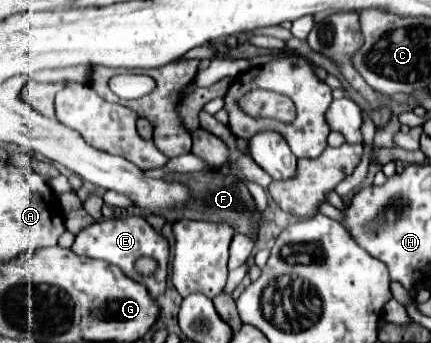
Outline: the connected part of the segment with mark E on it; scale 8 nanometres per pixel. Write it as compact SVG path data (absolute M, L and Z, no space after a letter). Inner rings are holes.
M130 215L130 217L120 217L120 219L104 219L88 225L76 235L76 241L72 245L72 251L80 257L90 257L90 259L102 259L108 263L118 265L130 279L146 285L152 293L152 297L158 297L166 289L166 277L168 277L168 257L170 257L170 247L168 241L146 223L146 219ZM140 257L150 257L158 263L156 271L148 277L142 277L136 271L136 261Z

